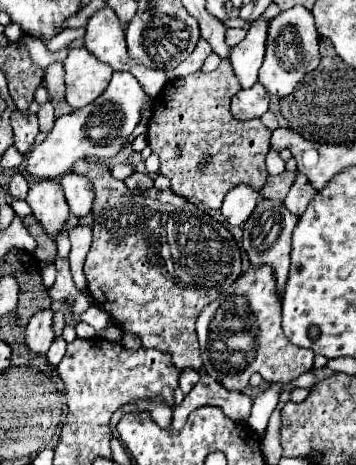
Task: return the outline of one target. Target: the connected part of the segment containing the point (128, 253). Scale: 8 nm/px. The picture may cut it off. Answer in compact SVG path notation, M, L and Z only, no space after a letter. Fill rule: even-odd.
M80 160L72 166L72 170L76 174L84 174L96 192L92 208L94 238L84 262L90 298L114 320L114 324L118 322L118 328L136 334L144 348L170 352L178 370L200 370L202 360L194 324L200 312L220 294L224 294L242 274L240 248L236 240L226 226L216 222L186 198L176 196L172 190L130 190L122 180L112 178L108 166L100 162Z

